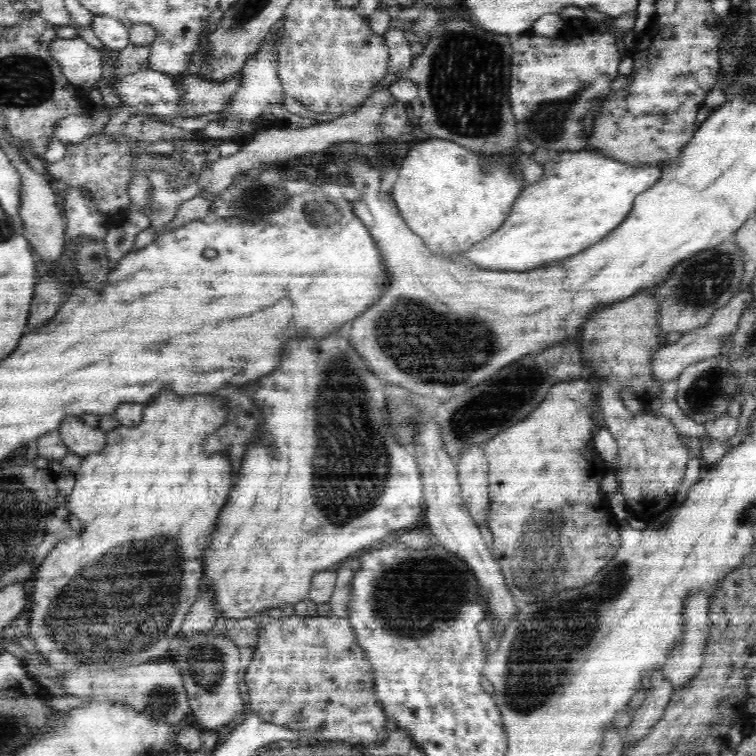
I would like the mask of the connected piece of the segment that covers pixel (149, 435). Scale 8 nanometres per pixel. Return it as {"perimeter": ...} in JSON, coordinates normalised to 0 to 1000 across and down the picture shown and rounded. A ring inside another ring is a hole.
{"perimeter":[[[220,516],[190,540],[190,550],[188,550],[185,561],[175,565],[159,563],[140,570],[140,590],[132,598],[124,598],[110,606],[99,623],[98,648],[87,659],[90,667],[81,668],[77,675],[69,676],[74,681],[90,684],[98,681],[108,689],[110,700],[102,709],[89,710],[75,718],[69,730],[58,738],[56,746],[45,754],[45,762],[41,765],[45,766],[45,780],[34,807],[40,817],[36,841],[46,849],[49,860],[70,884],[90,886],[90,889],[103,886],[103,884],[156,886],[156,884],[169,884],[169,881],[198,876],[201,870],[214,868],[214,865],[224,868],[220,862],[226,862],[229,858],[230,847],[241,833],[243,816],[269,779],[270,728],[275,725],[274,717],[288,696],[291,677],[300,667],[303,652],[308,646],[307,627],[310,624],[307,624],[307,615],[300,601],[291,598],[283,603],[272,603],[267,598],[267,585],[272,582],[272,577],[278,577],[296,561],[296,553],[299,553],[299,540],[291,526],[280,526],[280,524],[238,526],[230,519]],[[148,847],[172,849],[172,854],[138,854],[138,849],[148,849]]]}

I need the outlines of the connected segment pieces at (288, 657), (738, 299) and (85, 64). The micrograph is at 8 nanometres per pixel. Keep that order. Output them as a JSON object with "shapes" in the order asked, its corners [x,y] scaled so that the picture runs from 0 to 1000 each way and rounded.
{"shapes":[[[[389,811],[385,815],[373,813],[370,820],[351,815],[351,820],[347,824],[347,829],[344,829],[345,833],[341,837],[341,852],[339,852],[339,860],[336,860],[336,868],[333,868],[333,876],[328,878],[319,893],[321,907],[328,913],[324,923],[335,943],[341,946],[352,956],[376,960],[381,963],[381,966],[392,966],[401,976],[459,979],[468,984],[491,985],[497,984],[497,981],[508,981],[508,979],[513,976],[513,968],[511,968],[511,963],[508,963],[508,960],[511,960],[508,938],[505,938],[503,930],[497,930],[497,922],[495,922],[495,910],[497,910],[497,906],[495,906],[495,890],[489,888],[492,877],[481,869],[481,858],[479,858],[474,848],[471,848],[471,836],[467,833],[460,816],[450,817],[439,812],[434,815],[423,815],[422,812],[396,815]]],[[[992,376],[987,384],[975,386],[974,390],[968,392],[960,405],[944,411],[940,423],[935,426],[933,433],[907,438],[892,455],[881,455],[874,459],[862,471],[862,496],[865,496],[868,507],[878,508],[885,503],[894,503],[910,483],[952,470],[952,460],[960,452],[960,444],[967,444],[972,439],[981,415],[996,399],[995,390],[996,381]]],[[[75,50],[66,58],[66,69],[85,102],[102,116],[118,122],[135,104],[134,67],[116,60],[108,50]]]]}

